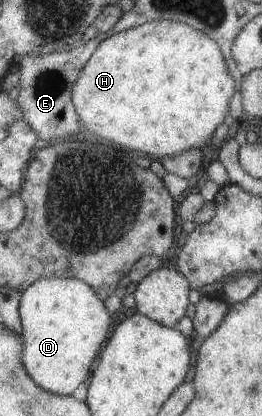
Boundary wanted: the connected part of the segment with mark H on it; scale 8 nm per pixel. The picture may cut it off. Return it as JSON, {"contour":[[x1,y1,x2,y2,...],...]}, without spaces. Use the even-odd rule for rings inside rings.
{"contour":[[177,20,150,21,136,28,111,34,102,41,83,68,74,87,74,104,83,129,109,139,111,143,141,149,152,159,162,160,175,154,207,145,215,129,225,123,237,81,218,41,186,23]]}

